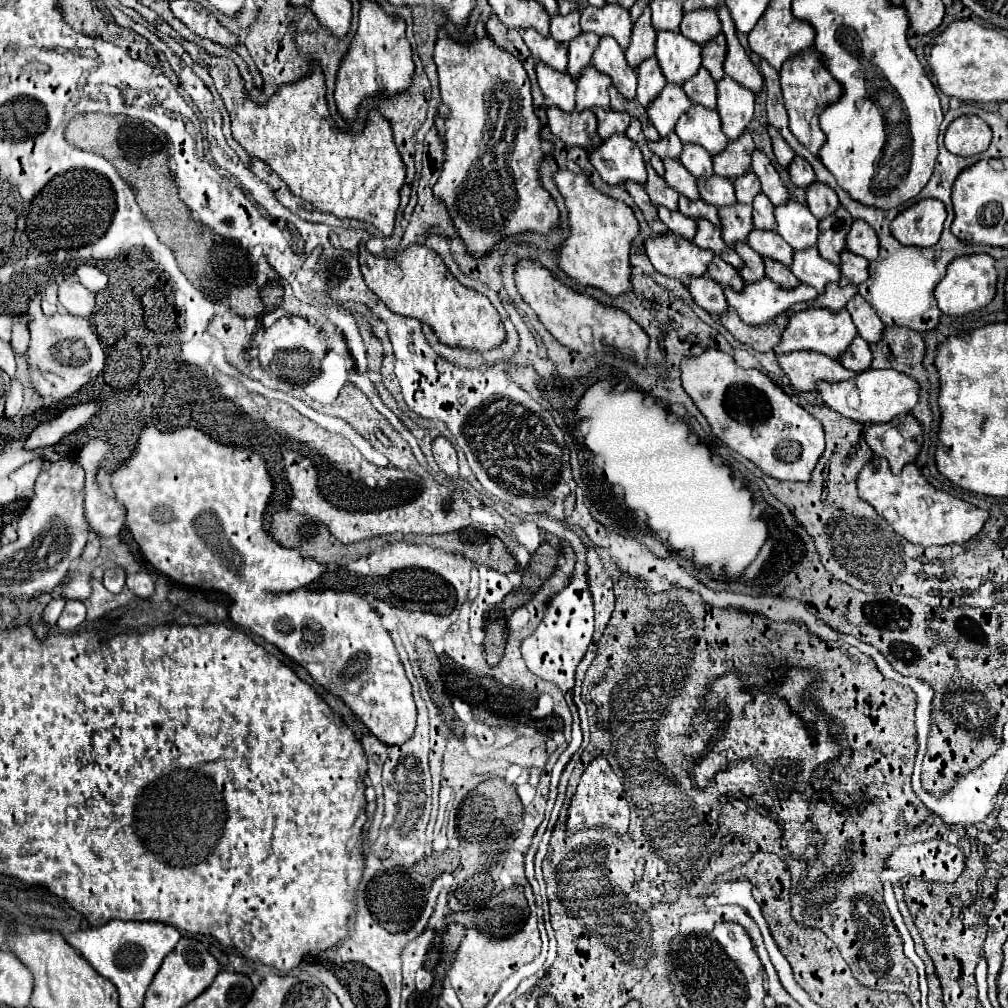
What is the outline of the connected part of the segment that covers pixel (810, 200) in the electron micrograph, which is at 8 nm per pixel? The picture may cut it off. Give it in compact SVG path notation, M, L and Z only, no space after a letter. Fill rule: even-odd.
M815 182L807 188L807 206L809 206L811 214L817 216L817 220L823 220L823 218L831 216L831 212L835 212L841 204L839 204L835 190L831 190L825 184Z

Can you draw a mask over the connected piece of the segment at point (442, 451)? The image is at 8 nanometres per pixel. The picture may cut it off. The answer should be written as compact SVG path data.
M439 436L433 440L433 458L437 462L437 466L447 474L447 476L455 476L457 474L457 454L453 444Z

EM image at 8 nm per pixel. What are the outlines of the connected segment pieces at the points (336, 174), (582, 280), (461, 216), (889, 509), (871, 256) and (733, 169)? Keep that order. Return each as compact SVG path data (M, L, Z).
M217 58L217 92L221 94L225 108L231 116L231 132L235 142L239 142L251 158L269 164L271 170L279 178L283 178L283 182L295 196L311 202L313 210L335 214L337 218L353 218L371 224L381 230L385 238L393 234L395 212L399 208L399 192L405 184L405 164L399 156L399 150L395 148L391 126L379 112L371 114L363 134L351 136L341 132L329 116L323 74L319 72L319 68L315 68L311 76L305 76L295 84L281 86L267 104L253 104L245 92L243 78L237 66L227 58Z
M561 170L559 174L555 174L555 182L569 208L571 226L571 236L565 240L559 254L563 272L581 286L603 290L609 298L631 292L629 250L633 238L639 234L639 222L633 216L633 210L621 200L603 196L589 184L589 178L585 174Z
M439 32L435 64L439 72L441 98L449 108L449 116L445 120L445 164L441 178L433 188L433 196L445 204L465 252L473 258L485 258L505 238L525 232L551 236L553 228L559 226L559 208L551 194L539 184L539 164L545 156L539 138L541 124L533 110L531 86L521 62L497 48L489 38L463 46L451 40L445 32Z
M875 456L859 474L859 496L867 500L901 536L911 544L965 544L969 538L981 532L989 518L987 510L981 510L965 500L959 500L943 490L933 488L921 474L917 464L907 464L901 474L893 474L887 460Z
M855 220L847 234L847 248L871 262L879 256L879 238L865 220Z
M745 132L737 140L729 142L729 146L721 154L713 156L715 174L729 178L729 180L739 178L743 172L747 172L751 168L751 152L753 150L755 150L753 138L749 132Z

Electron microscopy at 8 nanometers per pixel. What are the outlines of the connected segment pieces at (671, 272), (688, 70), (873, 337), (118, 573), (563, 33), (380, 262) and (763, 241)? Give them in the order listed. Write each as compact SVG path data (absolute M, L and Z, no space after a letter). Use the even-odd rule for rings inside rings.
M675 234L649 238L645 242L645 252L657 272L683 284L687 284L689 278L705 276L707 264L711 264L715 256L711 250L701 250Z
M675 32L657 34L655 56L669 84L683 86L687 80L691 80L691 76L695 76L695 70L701 68L699 52L701 46L695 44L693 40L687 40L683 34Z
M859 294L847 302L847 310L849 310L849 314L851 314L851 318L853 318L855 326L857 326L859 336L865 342L879 344L879 340L883 340L885 324L879 320L875 310Z
M117 566L117 568L109 568L109 570L105 570L103 586L105 586L109 592L113 592L113 594L121 592L123 586L125 586L125 570L119 568L119 566Z
M569 12L567 16L551 16L551 36L561 42L561 44L569 44L575 36L581 34L581 26L579 26L579 12Z
M413 244L395 258L371 256L361 248L361 272L373 290L373 294L395 314L417 318L429 324L435 336L451 348L463 348L473 352L487 352L499 348L505 342L505 328L499 320L497 310L487 296L461 286L453 274L445 268L437 252L427 246Z
M753 230L749 236L749 246L761 254L767 256L771 260L781 262L783 266L791 268L791 260L793 260L793 250L791 246L787 246L787 242L773 230Z

